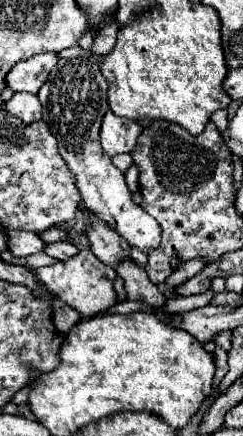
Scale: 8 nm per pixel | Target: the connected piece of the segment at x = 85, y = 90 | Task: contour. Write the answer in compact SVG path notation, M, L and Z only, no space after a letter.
M87 57L59 59L37 95L43 105L43 121L55 135L59 153L65 159L67 167L75 173L77 189L83 197L85 207L107 221L119 235L129 241L129 245L135 245L145 253L157 247L161 241L159 223L149 217L149 213L145 213L137 203L133 203L131 193L125 185L125 175L111 163L109 157L105 157L99 145L101 119L109 109L107 81L101 75L99 65L95 65Z

